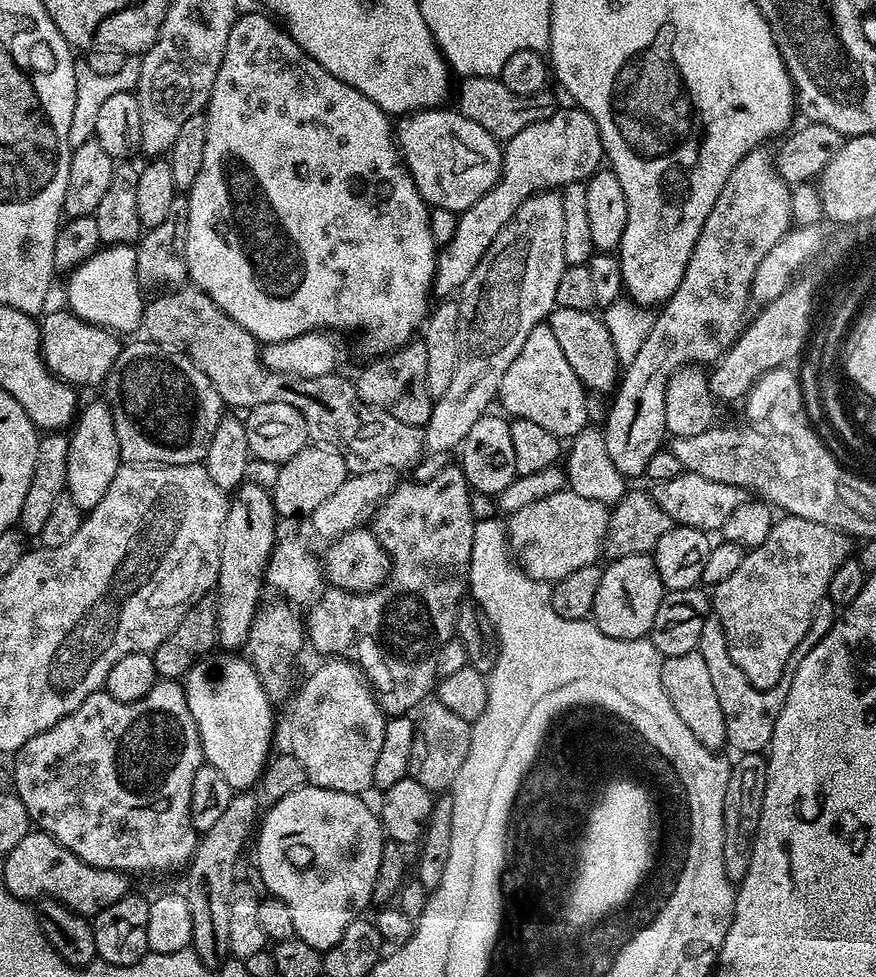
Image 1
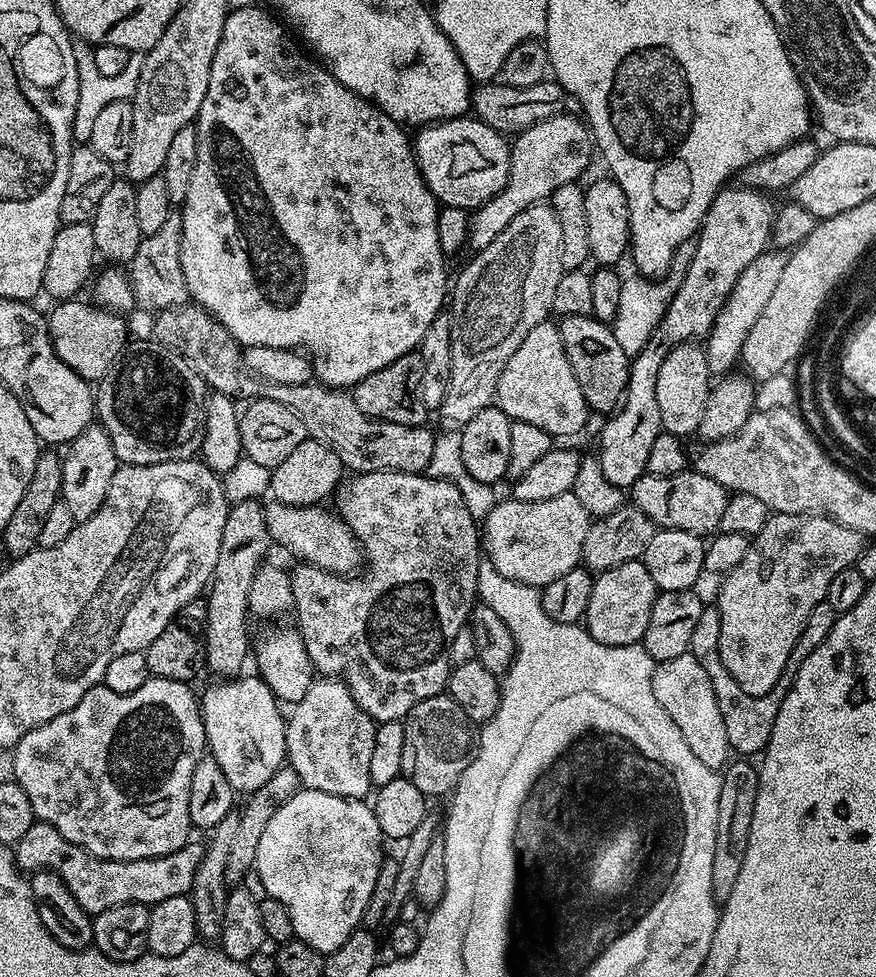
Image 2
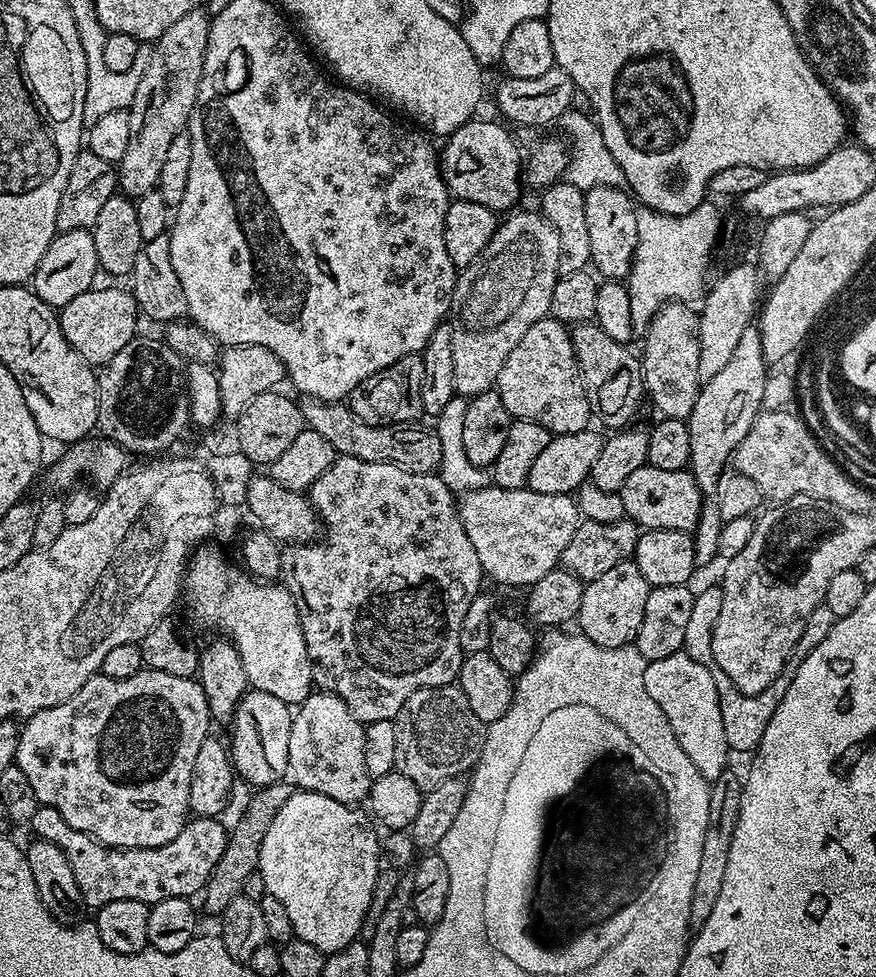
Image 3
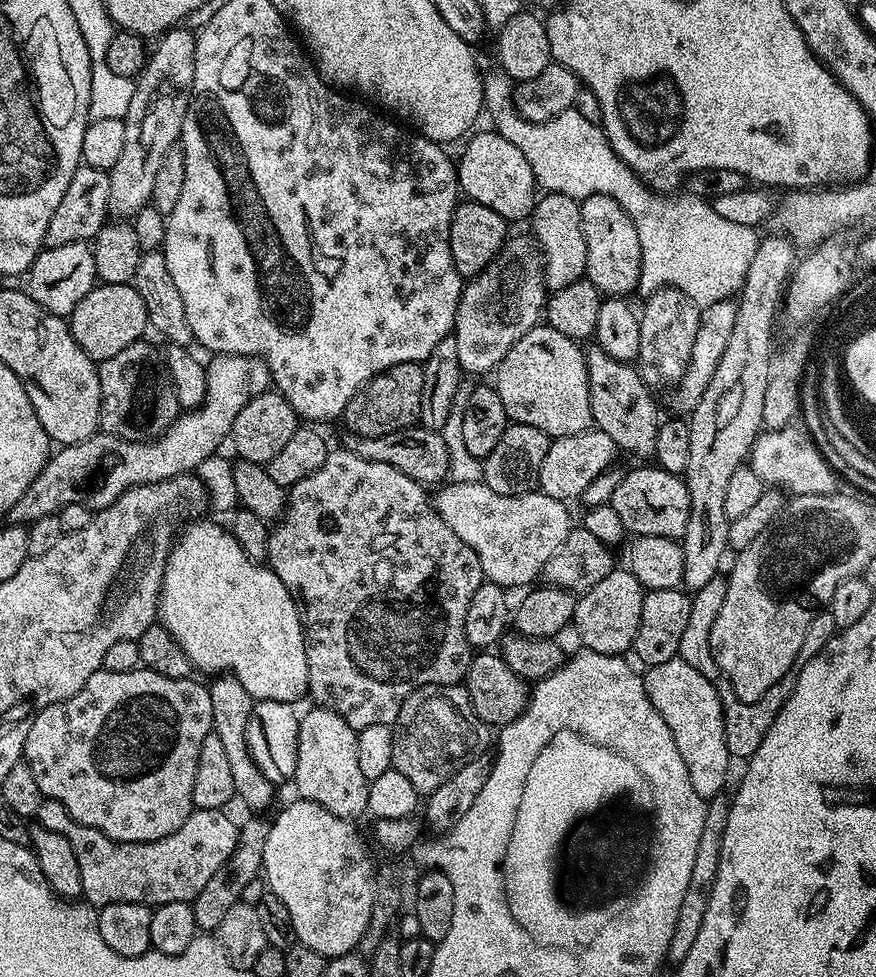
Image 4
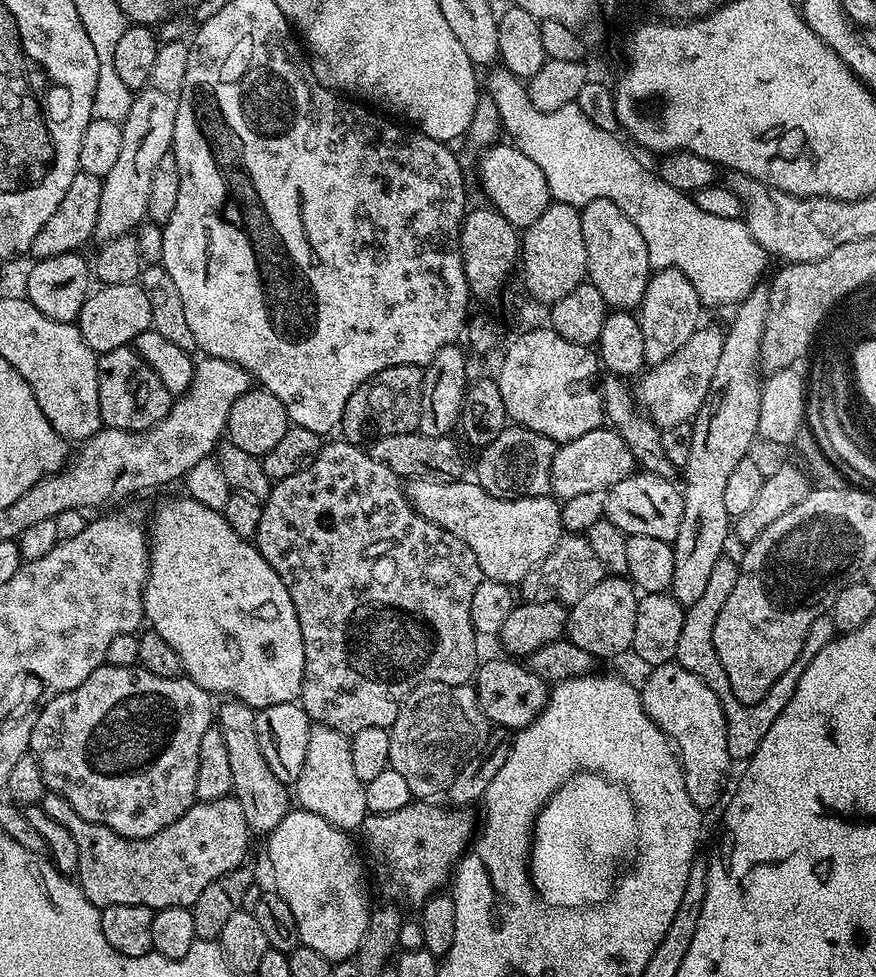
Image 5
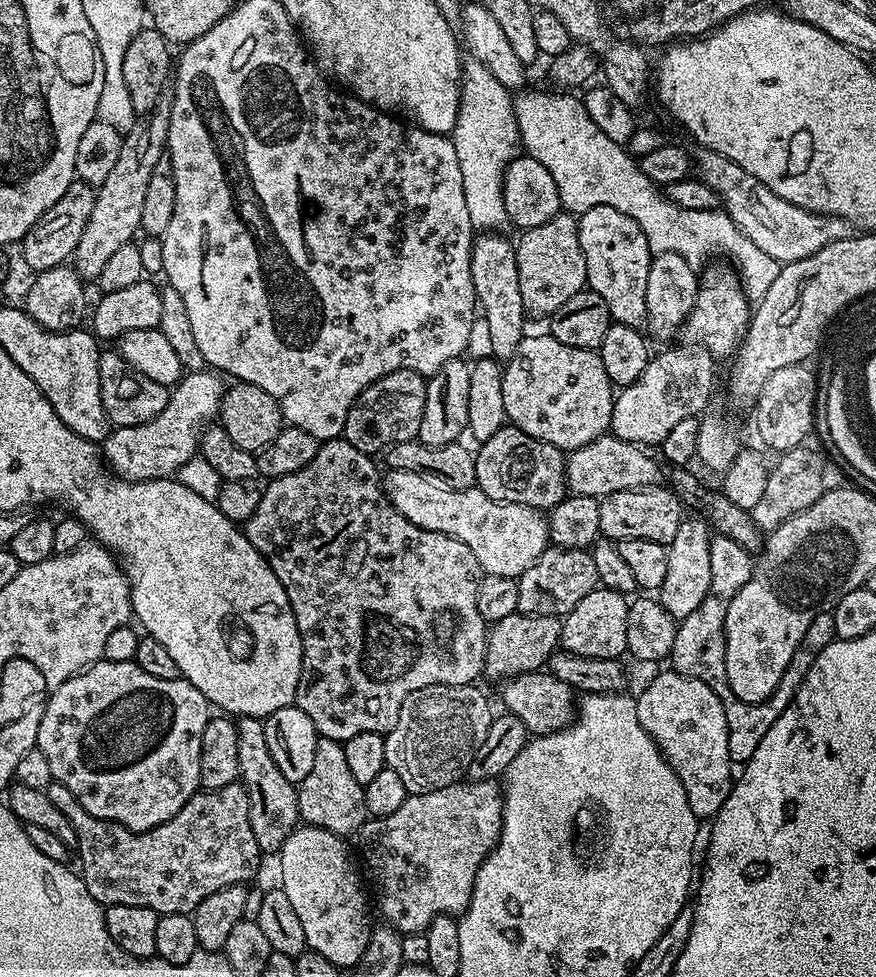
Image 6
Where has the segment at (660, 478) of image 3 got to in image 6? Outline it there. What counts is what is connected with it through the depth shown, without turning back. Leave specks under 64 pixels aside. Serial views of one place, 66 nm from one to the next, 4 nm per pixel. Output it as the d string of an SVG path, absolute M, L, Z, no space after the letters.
M668 486L612 493L600 500L598 510L601 533L607 539L617 542L630 538L646 538L650 542L658 542L667 546L674 538L674 534L678 534L680 524L685 519L685 506L680 503L679 498Z

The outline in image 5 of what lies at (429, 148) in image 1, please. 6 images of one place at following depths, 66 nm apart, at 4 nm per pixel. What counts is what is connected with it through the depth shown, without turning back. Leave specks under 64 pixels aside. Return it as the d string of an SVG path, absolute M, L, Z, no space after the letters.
M496 142L483 154L485 156L480 160L480 184L484 187L485 194L488 195L487 203L500 212L502 218L506 218L506 222L510 222L518 230L528 228L541 216L542 210L546 210L548 205L553 203L542 170L538 170L537 164L530 158L526 158L526 154L522 154L522 150L518 150L511 142Z

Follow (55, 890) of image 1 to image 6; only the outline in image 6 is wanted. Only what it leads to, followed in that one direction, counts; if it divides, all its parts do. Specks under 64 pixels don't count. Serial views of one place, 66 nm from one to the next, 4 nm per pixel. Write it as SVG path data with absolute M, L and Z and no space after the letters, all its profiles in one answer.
M53 782L46 791L50 802L54 802L54 806L66 814L66 822L74 826L74 848L78 860L80 856L78 871L84 877L86 890L90 890L92 897L105 906L146 906L160 916L179 912L191 914L195 912L198 902L202 902L202 898L210 898L214 890L235 884L247 885L262 859L254 830L250 830L250 802L243 784L239 782L221 788L197 790L190 802L186 802L186 806L182 806L182 810L170 818L170 822L162 822L162 826L154 826L145 832L131 832L121 824L94 818L94 814L87 812L74 798L74 794L66 790L66 786Z

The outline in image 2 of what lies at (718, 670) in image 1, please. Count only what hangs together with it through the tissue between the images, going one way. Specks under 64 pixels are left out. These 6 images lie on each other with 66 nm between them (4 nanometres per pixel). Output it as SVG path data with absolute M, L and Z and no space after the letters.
M826 602L814 606L810 618L806 622L803 640L794 642L794 650L786 662L786 670L782 670L782 678L770 690L770 694L765 696L751 696L730 678L730 670L722 666L720 657L720 647L718 638L720 637L720 612L714 606L705 606L702 610L702 618L698 618L698 627L694 630L694 638L690 638L690 651L694 658L698 658L698 663L702 665L702 670L706 670L706 678L710 678L710 686L714 686L714 698L718 698L718 710L722 710L722 722L726 722L726 738L728 739L729 749L737 757L752 758L752 755L763 753L768 746L768 739L774 730L774 718L778 718L778 710L790 690L794 686L794 678L798 678L798 670L802 670L802 662L822 646L826 634L834 626L837 612Z

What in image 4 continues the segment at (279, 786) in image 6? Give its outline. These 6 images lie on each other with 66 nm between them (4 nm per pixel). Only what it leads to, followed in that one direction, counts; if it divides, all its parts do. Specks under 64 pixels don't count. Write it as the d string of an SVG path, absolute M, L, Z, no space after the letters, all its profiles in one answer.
M235 682L228 684L207 685L210 694L210 714L212 715L212 731L218 734L225 753L228 756L230 771L234 777L234 790L239 799L244 799L252 808L268 808L272 804L272 781L258 770L254 758L250 754L248 745L248 720L252 716L252 695L246 690L246 686Z

